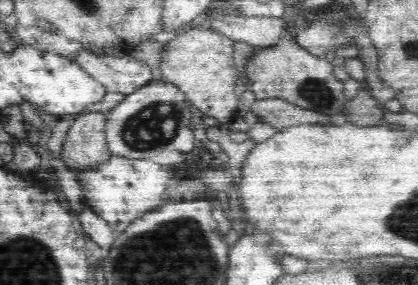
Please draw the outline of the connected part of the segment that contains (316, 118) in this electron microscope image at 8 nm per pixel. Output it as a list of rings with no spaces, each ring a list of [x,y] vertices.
[[[281,98],[256,99],[250,112],[255,114],[261,123],[272,126],[276,131],[296,124],[332,125],[330,115],[294,106]]]

